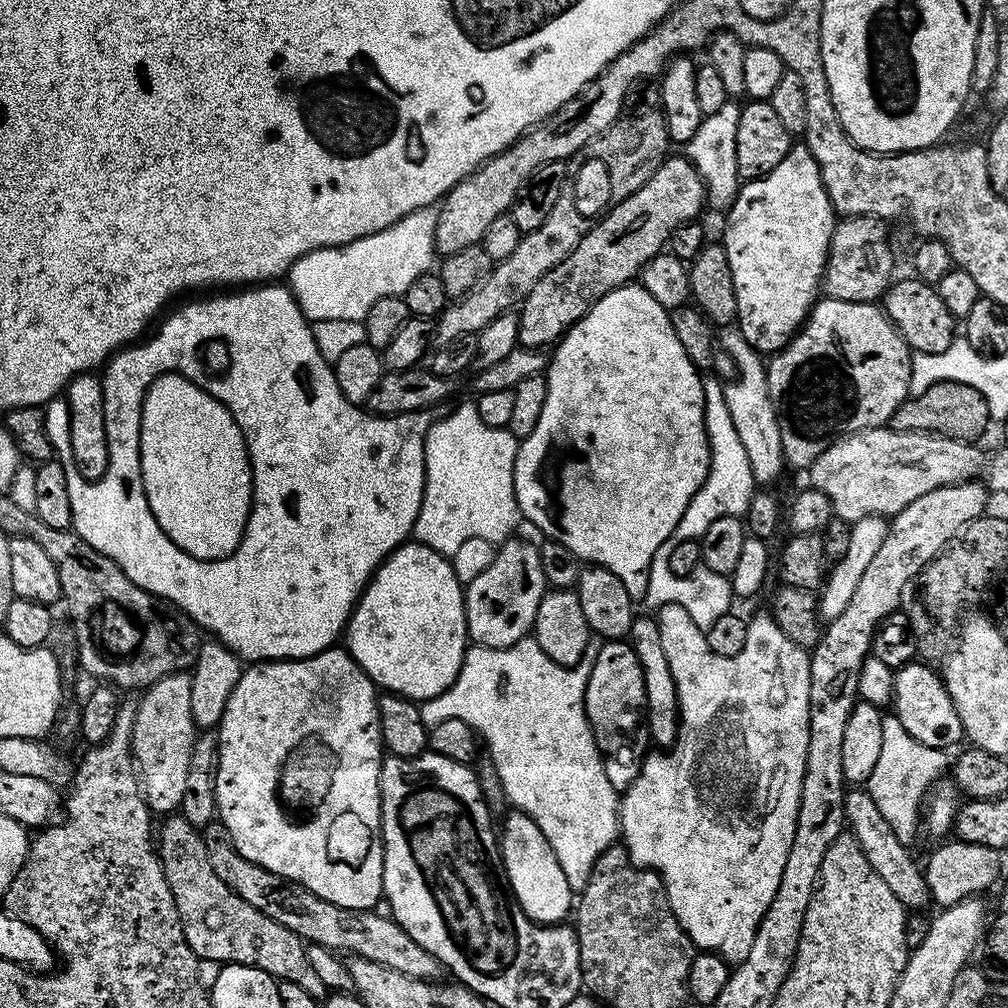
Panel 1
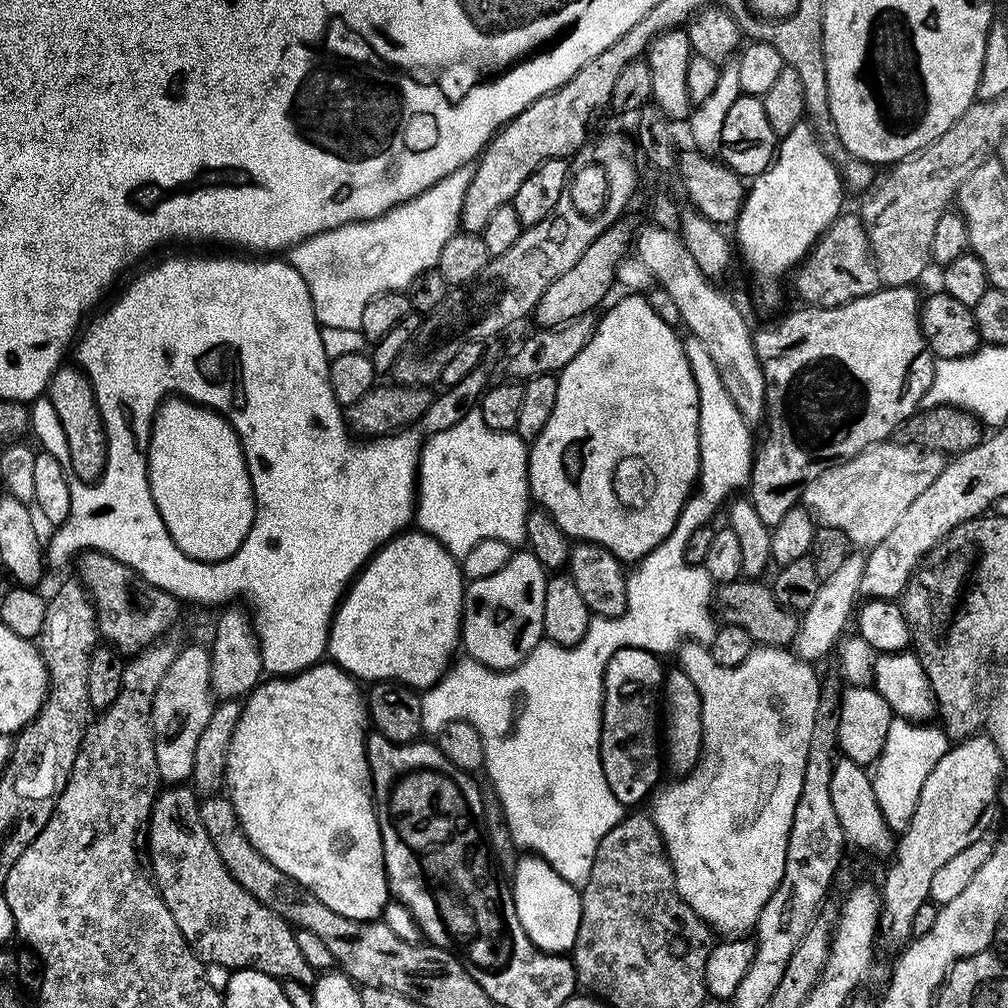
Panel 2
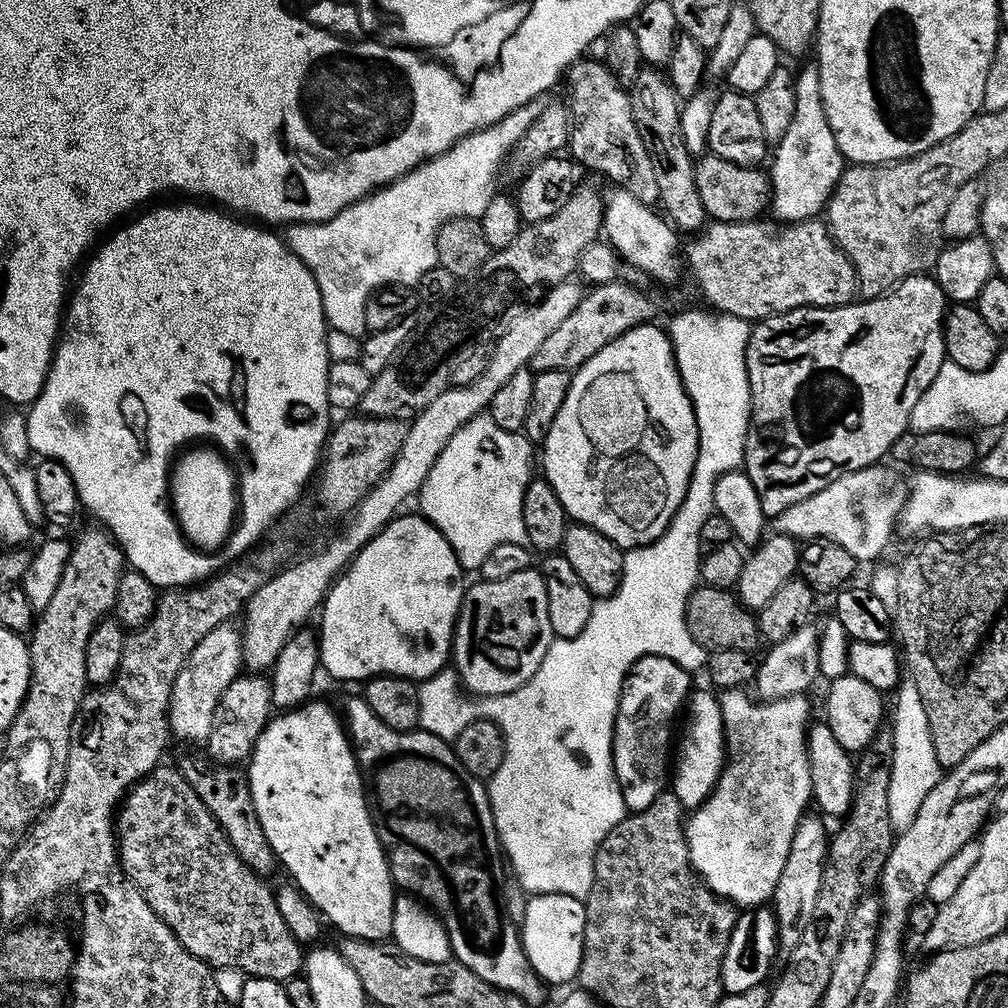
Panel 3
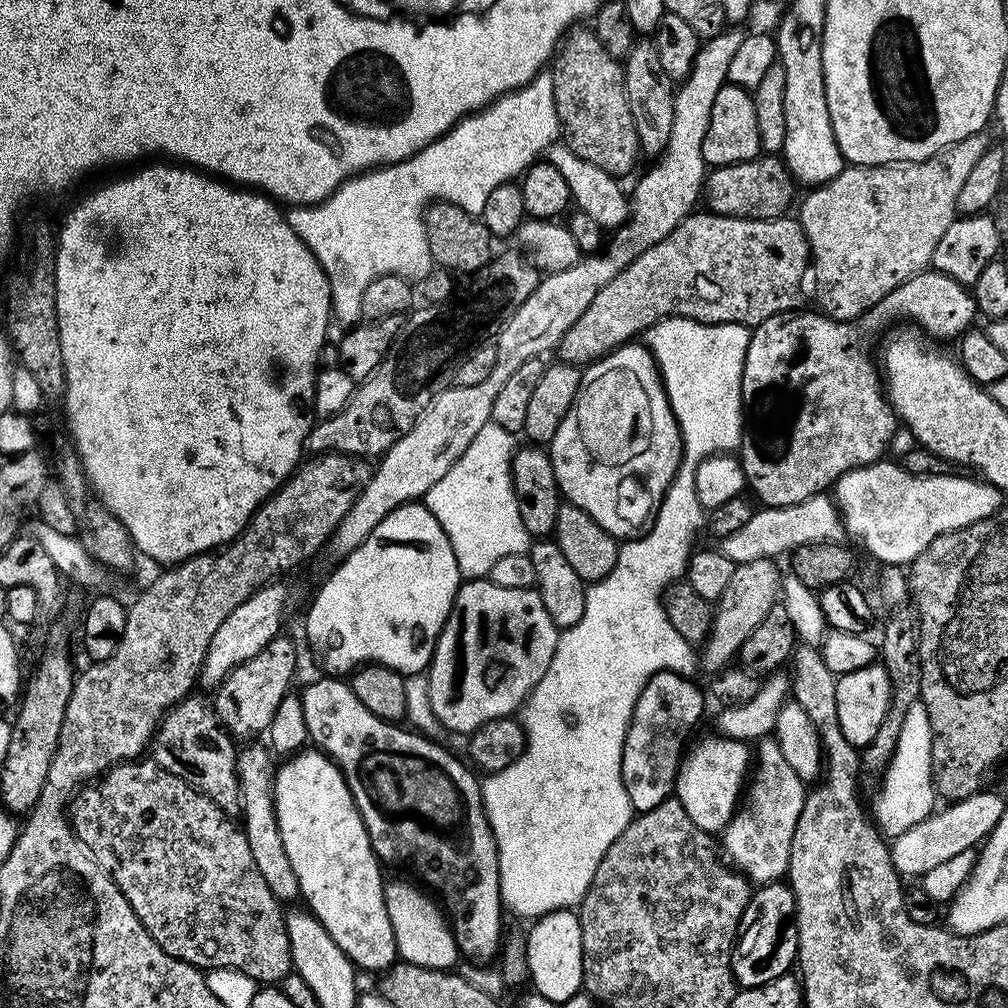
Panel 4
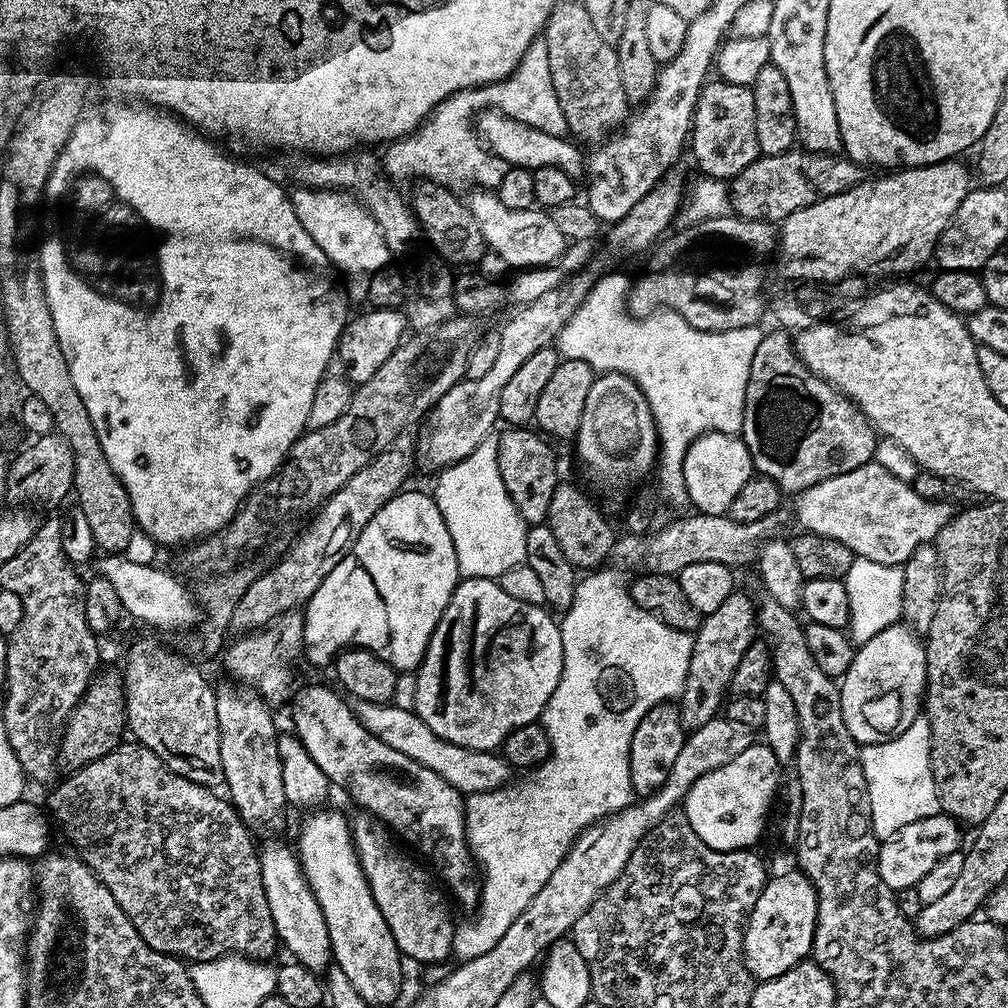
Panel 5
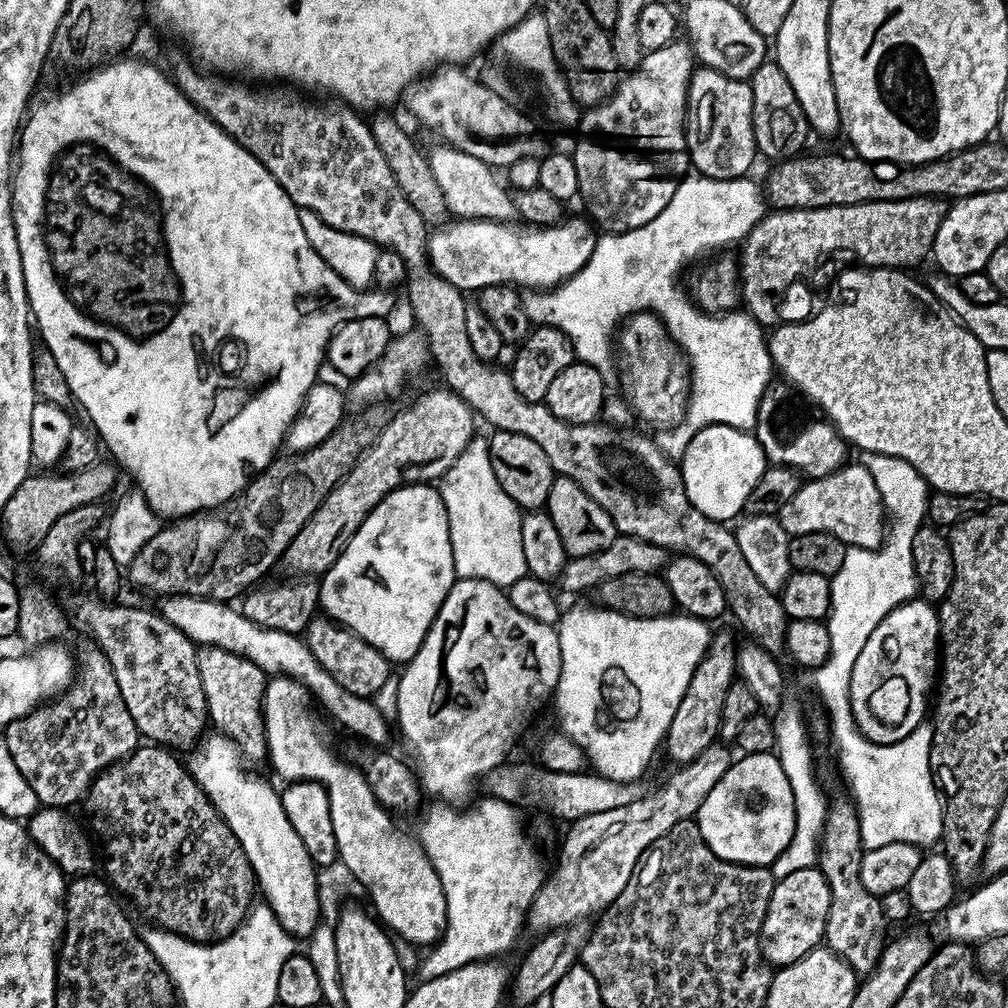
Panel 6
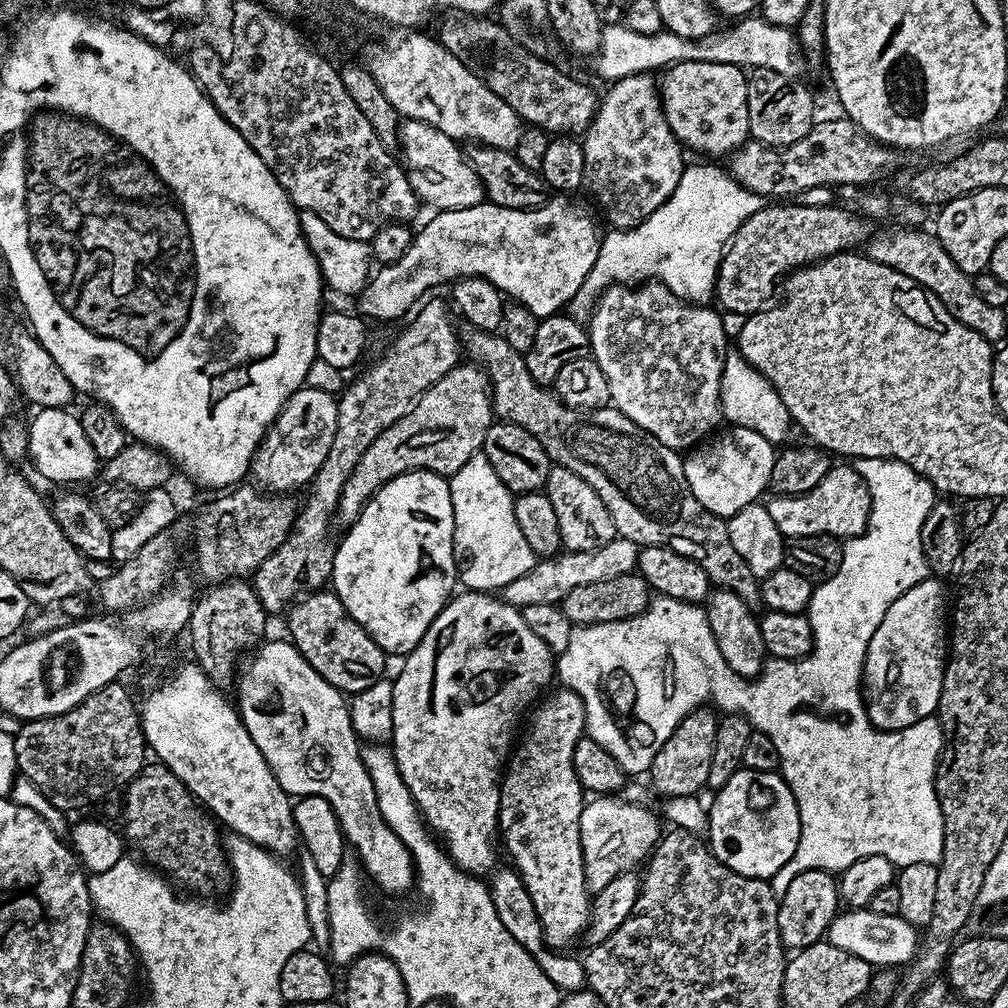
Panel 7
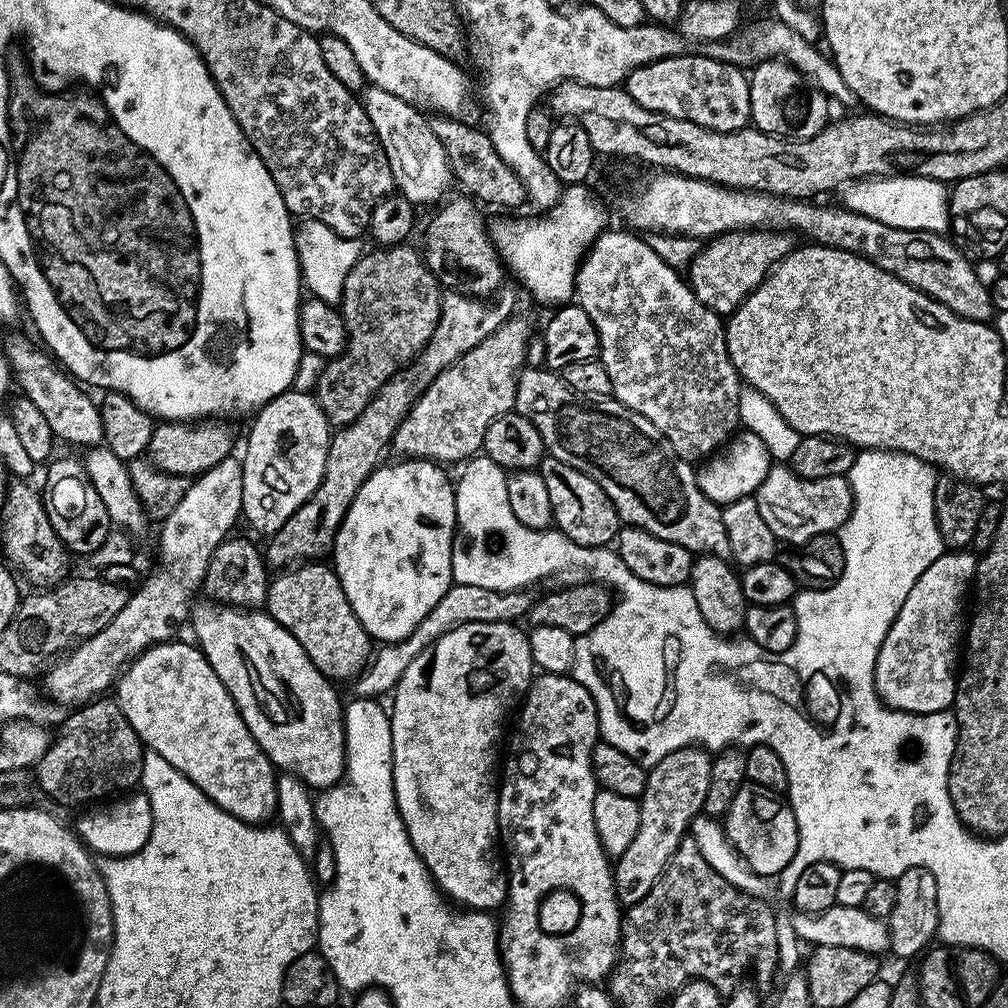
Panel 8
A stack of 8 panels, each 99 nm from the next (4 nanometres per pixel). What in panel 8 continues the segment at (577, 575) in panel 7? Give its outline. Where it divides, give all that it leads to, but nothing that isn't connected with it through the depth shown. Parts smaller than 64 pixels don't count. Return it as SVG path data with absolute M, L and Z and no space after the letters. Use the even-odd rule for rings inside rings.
M453 583L448 593L430 610L430 614L412 631L405 640L396 644L384 644L375 649L374 655L367 668L356 677L354 687L355 695L360 698L380 698L383 692L391 693L396 683L406 674L406 666L418 658L418 654L429 651L435 640L442 634L454 630L470 622L520 622L527 617L532 608L534 596L531 591L499 592L498 590L485 590L482 586L466 586Z

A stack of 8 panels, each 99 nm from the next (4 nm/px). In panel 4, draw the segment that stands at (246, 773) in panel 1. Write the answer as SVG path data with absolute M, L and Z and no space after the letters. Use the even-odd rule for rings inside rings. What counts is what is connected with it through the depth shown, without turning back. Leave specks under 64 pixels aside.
M312 746L305 747L285 760L288 761L277 767L276 779L272 781L272 797L276 803L282 846L286 846L286 858L290 858L290 866L294 866L294 874L298 874L300 896L357 969L369 968L376 973L387 970L397 963L398 953L392 941L390 914L386 914L386 880L380 877L381 861L372 848L368 831L344 780L344 774L328 757L327 752Z

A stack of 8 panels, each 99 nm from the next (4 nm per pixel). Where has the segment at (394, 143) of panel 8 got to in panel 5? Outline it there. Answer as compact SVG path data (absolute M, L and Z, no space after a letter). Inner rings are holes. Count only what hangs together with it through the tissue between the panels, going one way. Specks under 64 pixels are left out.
M476 190L472 194L472 197L467 197L466 203L474 222L478 222L478 230L482 230L485 245L491 251L493 248L513 270L547 268L561 259L566 239L547 211L536 206L526 210L509 210L502 206L492 190Z

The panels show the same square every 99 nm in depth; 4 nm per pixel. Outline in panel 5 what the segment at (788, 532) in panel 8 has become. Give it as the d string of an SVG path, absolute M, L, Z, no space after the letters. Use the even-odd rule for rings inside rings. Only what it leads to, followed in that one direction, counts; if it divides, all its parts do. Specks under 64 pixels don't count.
M875 462L858 466L858 470L850 470L846 474L838 474L834 478L826 478L826 482L818 482L818 486L810 486L795 497L796 516L805 533L814 536L829 536L846 546L861 560L903 566L910 554L918 546L935 541L937 534L946 526L946 522L954 515L954 508L943 499L927 500L912 488L911 483L894 478L887 468Z

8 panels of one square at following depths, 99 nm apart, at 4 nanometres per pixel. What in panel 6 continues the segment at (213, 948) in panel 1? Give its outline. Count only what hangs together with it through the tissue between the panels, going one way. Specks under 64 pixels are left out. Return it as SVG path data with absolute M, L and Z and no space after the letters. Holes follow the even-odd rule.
M140 746L136 751L119 764L111 764L109 768L97 776L96 781L88 787L88 795L82 801L82 808L88 811L87 827L100 835L100 840L104 843L104 860L102 856L102 868L104 864L103 875L106 877L107 883L125 901L132 900L132 904L141 912L157 928L165 928L168 932L173 932L179 936L184 936L188 940L197 940L200 944L210 944L214 940L224 940L239 928L247 918L248 913L254 907L254 899L258 892L256 875L252 872L250 862L246 858L246 850L242 850L242 846L238 842L238 838L234 838L234 830L230 830L230 826L222 816L218 814L218 810L210 802L208 795L204 793L198 786L198 782L188 773L187 767L179 760L179 755L173 754L164 746Z

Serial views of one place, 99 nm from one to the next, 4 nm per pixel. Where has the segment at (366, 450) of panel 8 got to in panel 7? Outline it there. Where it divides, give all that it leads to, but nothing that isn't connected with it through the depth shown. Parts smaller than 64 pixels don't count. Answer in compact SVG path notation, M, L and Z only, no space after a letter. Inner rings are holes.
M425 299L415 309L414 315L407 321L409 324L387 350L384 358L353 383L351 381L339 395L334 443L330 445L330 454L326 454L326 462L322 462L318 474L312 479L312 493L299 505L296 521L286 540L250 577L252 588L258 594L265 612L283 613L301 594L321 591L331 581L336 544L328 527L334 524L336 507L342 486L346 486L346 478L350 478L354 466L358 466L358 458L366 454L370 442L374 442L382 430L388 429L410 410L414 410L422 394L426 394L434 382L438 382L451 368L461 363L462 345L457 325L452 325L448 317L449 305L432 299Z

